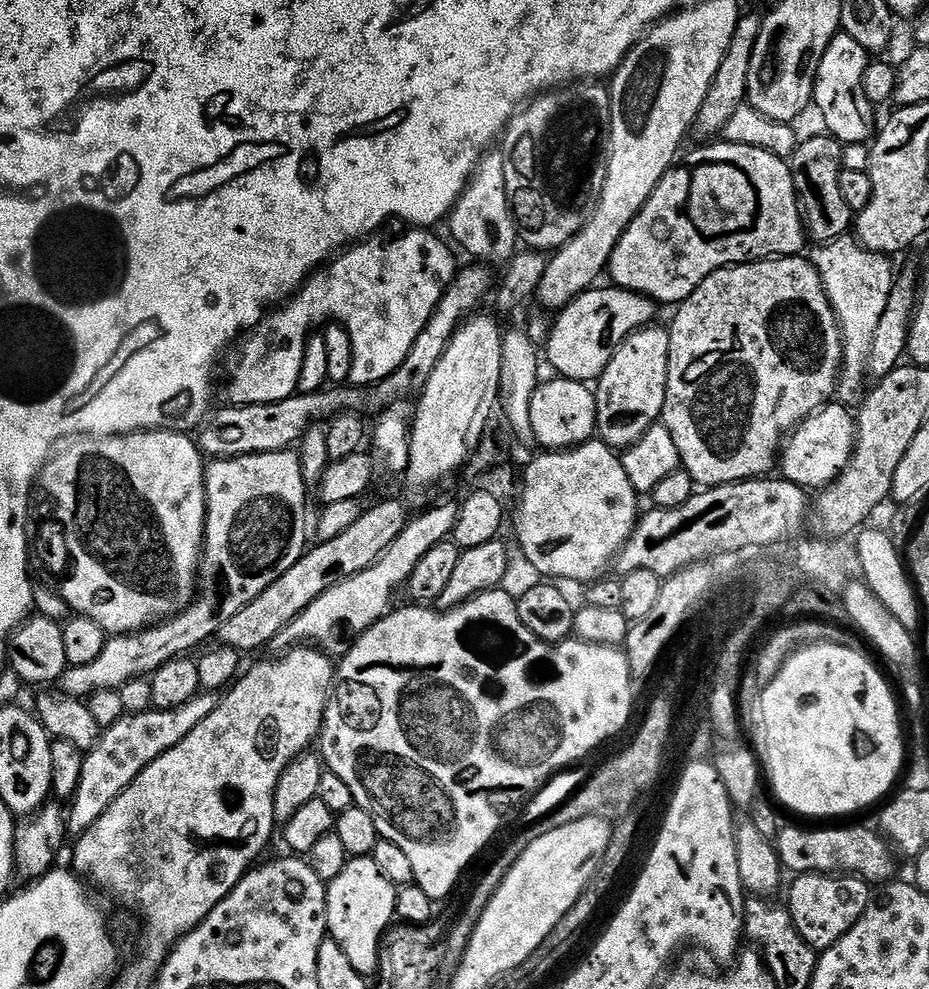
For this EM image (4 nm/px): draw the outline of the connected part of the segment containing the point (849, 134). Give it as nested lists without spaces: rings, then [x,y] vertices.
[[[837,34],[830,46],[826,46],[826,54],[822,54],[822,62],[818,66],[812,98],[826,118],[827,135],[844,146],[867,145],[878,132],[877,109],[868,100],[863,88],[863,78],[869,63],[870,54],[854,38]]]

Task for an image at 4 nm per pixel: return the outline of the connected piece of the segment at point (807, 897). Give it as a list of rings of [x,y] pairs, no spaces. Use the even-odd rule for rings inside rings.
[[[800,874],[795,877],[792,889],[788,892],[786,907],[792,916],[798,934],[817,953],[834,946],[862,918],[862,914],[872,903],[874,896],[870,885],[856,876],[829,876],[827,874]]]

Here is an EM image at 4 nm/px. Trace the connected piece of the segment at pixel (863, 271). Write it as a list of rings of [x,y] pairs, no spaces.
[[[845,234],[813,249],[810,259],[822,278],[822,286],[836,321],[840,324],[840,337],[844,340],[844,362],[840,366],[838,396],[844,402],[859,401],[865,391],[864,380],[868,376],[868,355],[874,342],[874,330],[878,330],[878,321],[892,293],[894,271],[888,261],[891,259],[887,255],[869,251],[852,234]]]

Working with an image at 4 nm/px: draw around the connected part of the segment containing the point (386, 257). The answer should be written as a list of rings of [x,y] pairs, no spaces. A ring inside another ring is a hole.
[[[412,228],[406,230],[402,236],[394,238],[390,236],[380,236],[374,234],[369,238],[365,238],[358,243],[351,245],[346,251],[343,251],[338,257],[335,257],[327,266],[321,267],[319,270],[312,273],[303,284],[300,285],[299,292],[295,293],[283,306],[277,307],[273,316],[265,315],[260,325],[253,330],[249,336],[241,335],[239,337],[236,349],[231,349],[232,357],[228,360],[228,400],[227,403],[232,406],[243,406],[246,404],[273,404],[279,400],[285,400],[291,396],[297,395],[297,385],[299,374],[302,371],[304,351],[307,348],[309,337],[313,335],[321,326],[327,325],[329,322],[337,322],[343,325],[345,331],[350,336],[350,342],[353,347],[353,365],[350,368],[349,385],[351,387],[371,387],[374,386],[386,377],[393,374],[393,369],[400,368],[405,358],[409,356],[410,350],[413,348],[414,342],[417,341],[418,334],[422,332],[423,326],[433,316],[438,302],[441,300],[441,295],[444,289],[451,284],[454,276],[458,271],[458,263],[456,264],[451,250],[429,229]],[[386,346],[392,346],[392,356],[386,352]]]

